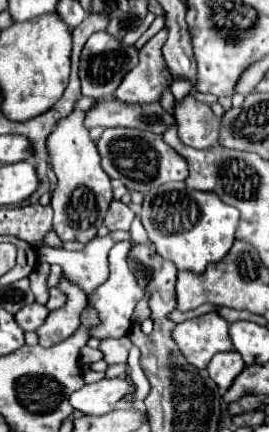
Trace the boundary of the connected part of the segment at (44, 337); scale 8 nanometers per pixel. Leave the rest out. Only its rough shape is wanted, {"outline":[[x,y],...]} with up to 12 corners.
{"outline":[[64,274],[56,288],[68,296],[36,330],[50,348],[72,336],[86,304],[84,290]]}

